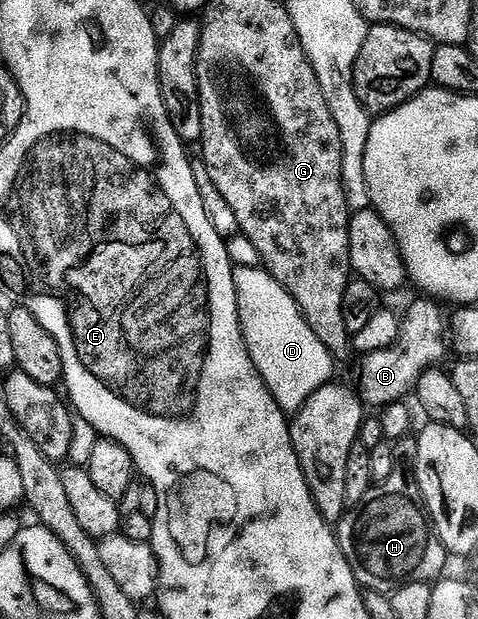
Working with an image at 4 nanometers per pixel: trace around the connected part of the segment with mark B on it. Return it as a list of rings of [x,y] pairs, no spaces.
[[[419,298],[408,308],[408,320],[400,325],[398,346],[383,348],[377,352],[367,353],[360,364],[360,390],[358,396],[369,409],[382,410],[388,404],[399,404],[405,399],[404,395],[411,393],[416,387],[418,378],[429,368],[439,365],[440,359],[446,352],[446,316],[440,313],[441,305],[430,298]]]

